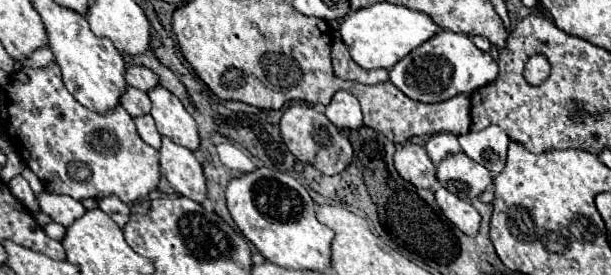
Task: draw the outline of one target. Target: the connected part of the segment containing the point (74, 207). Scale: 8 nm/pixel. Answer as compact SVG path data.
M43 190L43 192L35 194L35 198L37 198L37 204L39 204L39 210L45 212L47 216L51 216L51 220L61 224L61 226L75 222L85 212L81 202L73 200L71 196L61 196L61 194Z

